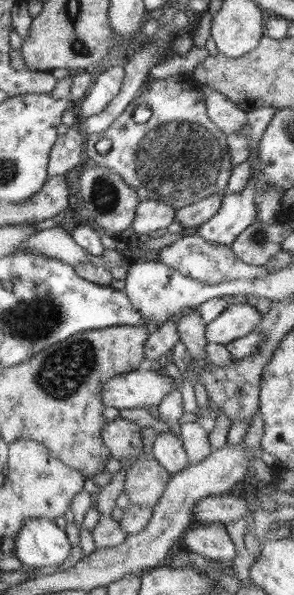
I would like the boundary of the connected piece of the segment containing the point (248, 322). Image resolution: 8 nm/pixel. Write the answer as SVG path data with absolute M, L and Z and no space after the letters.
M248 303L230 304L216 320L206 325L206 340L216 344L228 344L254 332L262 319L263 314Z

